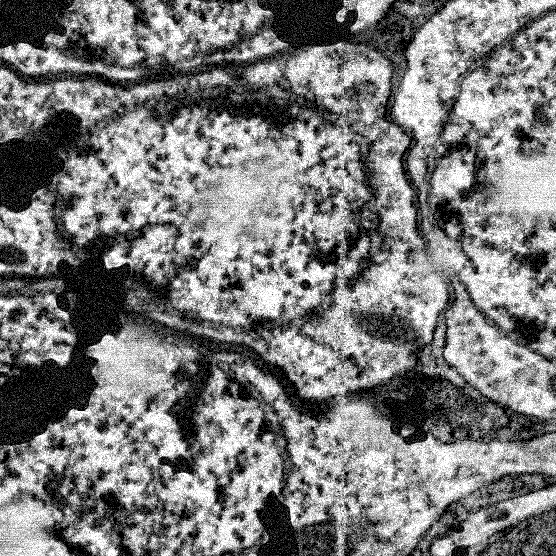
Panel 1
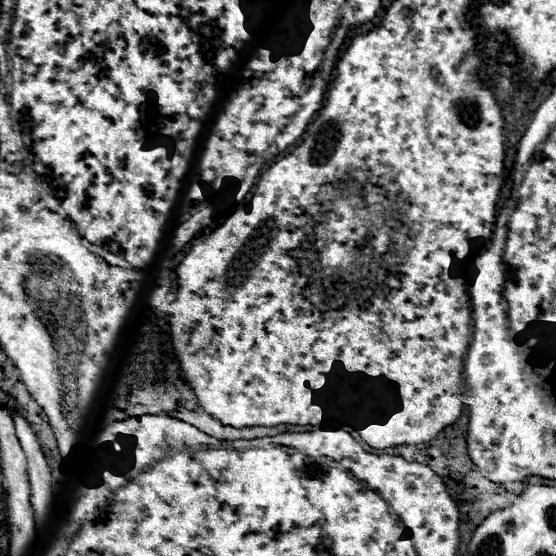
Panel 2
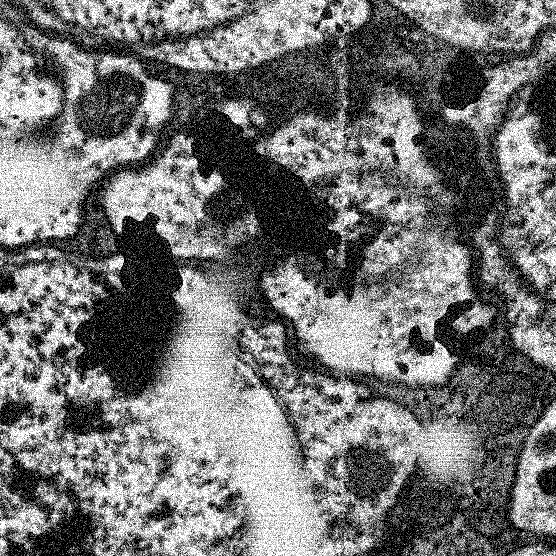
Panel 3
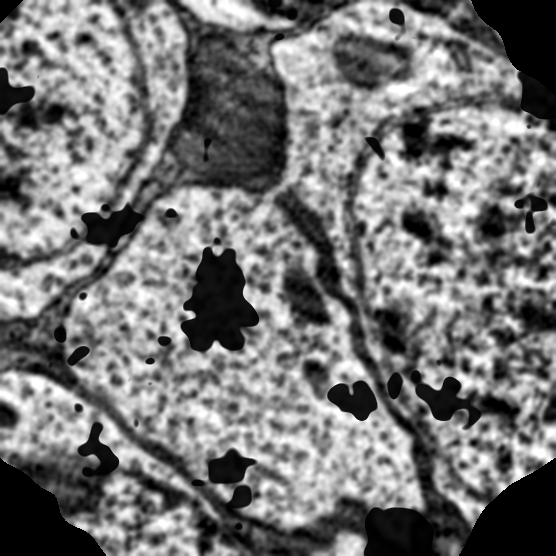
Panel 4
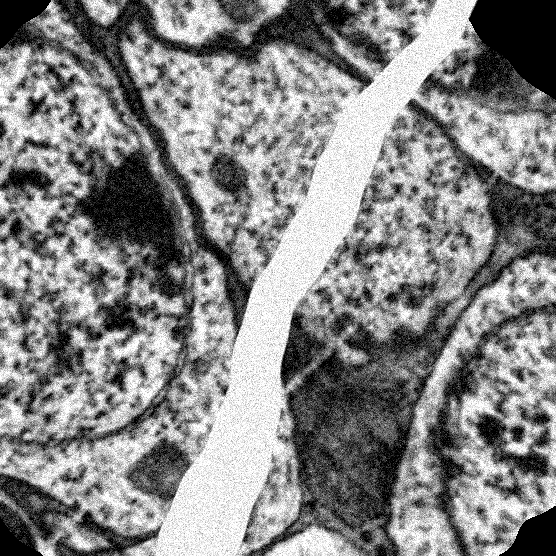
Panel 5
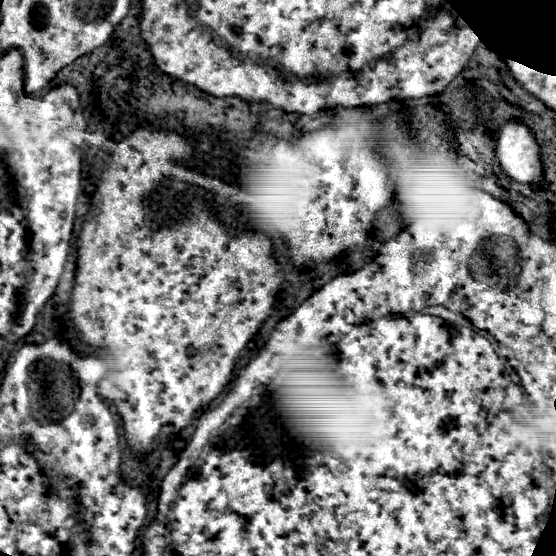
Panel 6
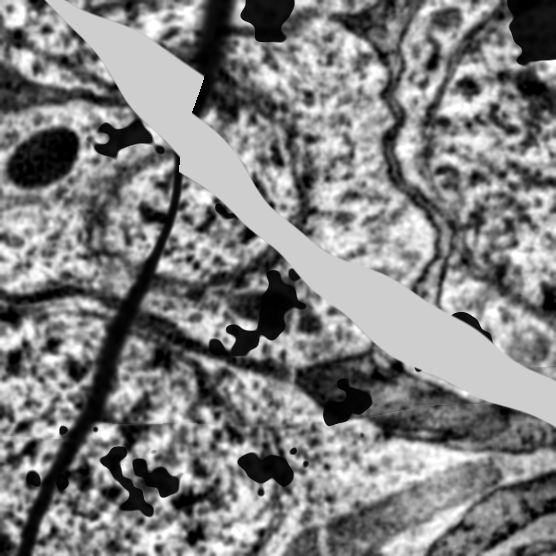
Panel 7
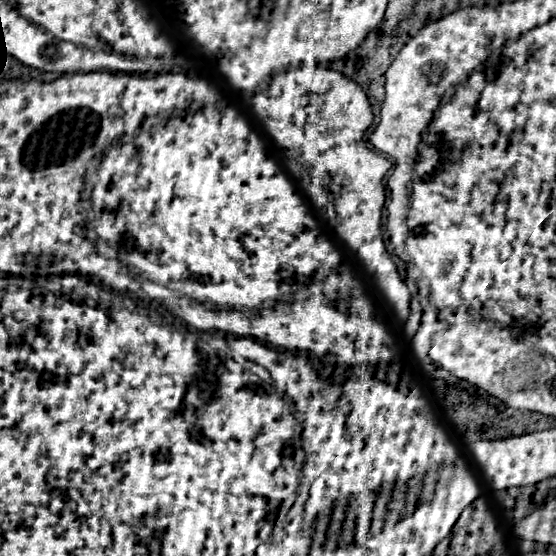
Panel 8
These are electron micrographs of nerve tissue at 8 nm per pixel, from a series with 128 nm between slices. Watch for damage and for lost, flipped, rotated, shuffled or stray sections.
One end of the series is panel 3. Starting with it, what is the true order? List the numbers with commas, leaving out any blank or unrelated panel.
3, 6, 5, 4, 2, 7, 8, 1

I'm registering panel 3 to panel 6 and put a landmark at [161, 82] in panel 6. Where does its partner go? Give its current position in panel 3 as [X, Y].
[419, 99]

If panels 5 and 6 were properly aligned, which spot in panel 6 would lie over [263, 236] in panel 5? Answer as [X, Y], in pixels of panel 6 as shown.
[246, 291]

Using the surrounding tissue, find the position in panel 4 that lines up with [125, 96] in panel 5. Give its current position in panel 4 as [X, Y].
[409, 444]

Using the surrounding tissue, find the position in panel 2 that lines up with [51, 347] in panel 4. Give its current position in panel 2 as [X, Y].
[438, 441]

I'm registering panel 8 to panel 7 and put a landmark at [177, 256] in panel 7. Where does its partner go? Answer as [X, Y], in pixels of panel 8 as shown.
[216, 250]

